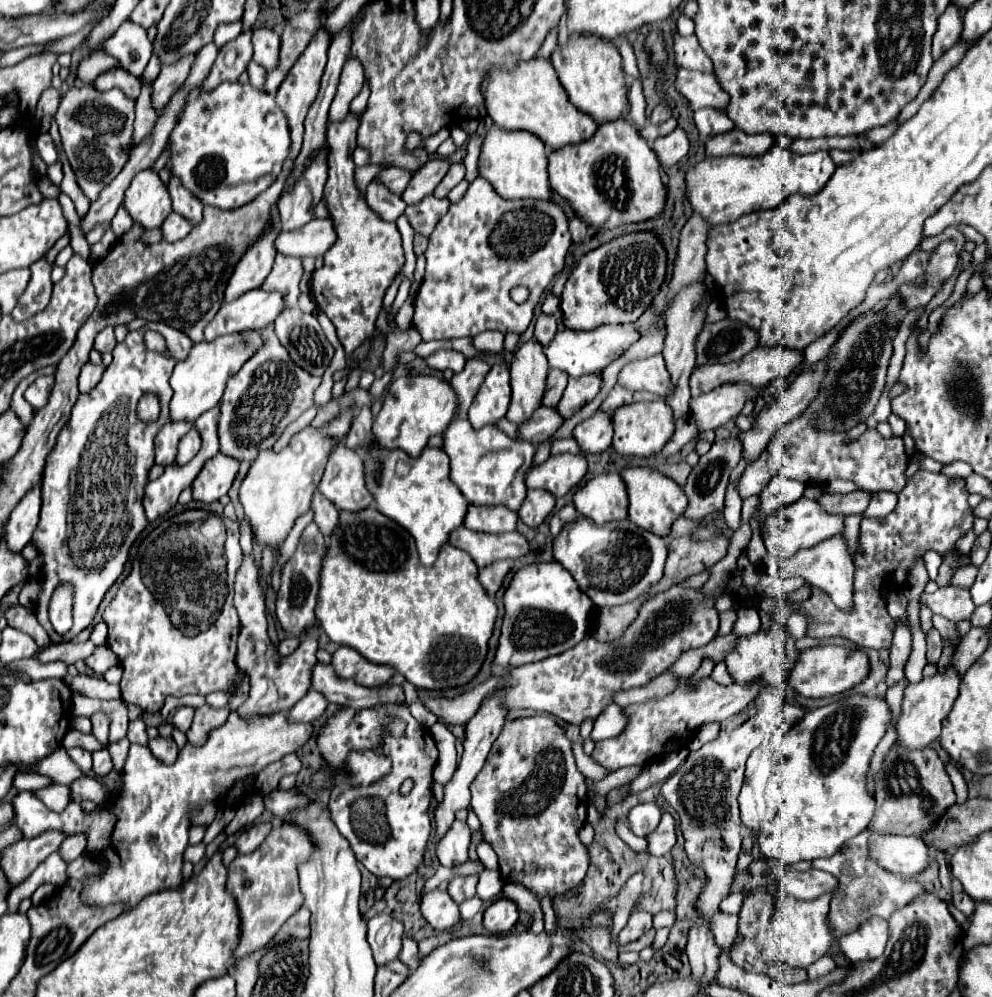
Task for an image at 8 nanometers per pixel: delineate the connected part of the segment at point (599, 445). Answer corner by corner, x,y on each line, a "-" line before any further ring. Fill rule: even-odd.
598,409
592,417
574,429
574,439
582,451
602,453
612,443
612,417

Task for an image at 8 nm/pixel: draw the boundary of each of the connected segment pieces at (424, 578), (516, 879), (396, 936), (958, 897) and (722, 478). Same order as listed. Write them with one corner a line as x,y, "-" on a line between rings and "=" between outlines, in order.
372,507
360,509
358,513
344,513
344,511
340,511
340,519
338,519
336,531
332,531
332,535
326,537
326,553
324,553
324,561
322,561
322,569
320,569
320,591
318,591
318,603
316,603
316,621
324,629
324,633
328,635
330,641
356,649
362,657
366,657
372,663
390,665
392,669
402,673
408,683
412,683
418,689
444,689
444,687
456,687
456,685
462,685
462,683
468,683
470,679
474,679
474,675
478,673
478,669
484,663
486,645
488,645
488,639
492,635
492,627
494,627
496,615
498,615
496,605
486,595
482,585
478,583
478,579
476,579
476,563
472,561
472,557
468,553
464,553
462,549
456,549
456,547
452,547
448,543
438,553
436,565
424,567
420,563
414,539
396,521
390,521
388,517
384,517
382,513
378,513
=
536,715
506,723
498,739
494,741
490,755
472,781
472,809
480,819
484,839
492,845
498,855
500,875
506,883
522,885
536,895
538,901
544,897
558,897
580,885
588,871
588,845
578,837
586,823
586,783
584,775
576,769
570,741
564,729
550,715
=
376,915
368,921
368,943
374,951
376,965
398,959
402,945
402,923
390,915
=
964,891
954,893
952,903
954,903
954,907
956,907
956,909
960,909
966,917
972,917
972,909
976,909
976,903
974,903
974,901
972,901
972,897
968,897
=
728,437
722,441
716,441
712,445
712,449
700,457
700,461
696,463
696,467
692,467
692,473
684,485
684,493
688,497
688,509
684,511
686,519
698,521
718,509
722,509
724,505
724,495
726,495
726,487
728,487
728,479
730,479
730,471
738,465
740,461
740,443
736,437

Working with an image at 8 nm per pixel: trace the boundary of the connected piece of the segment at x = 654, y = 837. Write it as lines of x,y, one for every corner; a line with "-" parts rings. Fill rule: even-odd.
670,813
662,815
662,821
658,825
658,829
648,835
648,851
654,857
662,857
666,853
670,853
670,849
676,845
676,821

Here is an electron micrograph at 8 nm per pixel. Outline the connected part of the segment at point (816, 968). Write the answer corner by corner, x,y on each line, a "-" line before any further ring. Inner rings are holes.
822,957
816,963
812,963
808,967
808,981
814,981
816,977
824,977
828,973
832,973
832,969
836,969
836,963
832,957

